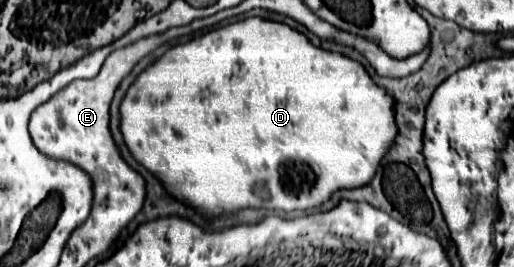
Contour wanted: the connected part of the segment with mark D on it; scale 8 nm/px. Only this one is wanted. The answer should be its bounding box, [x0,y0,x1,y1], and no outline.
[120,16,398,220]

